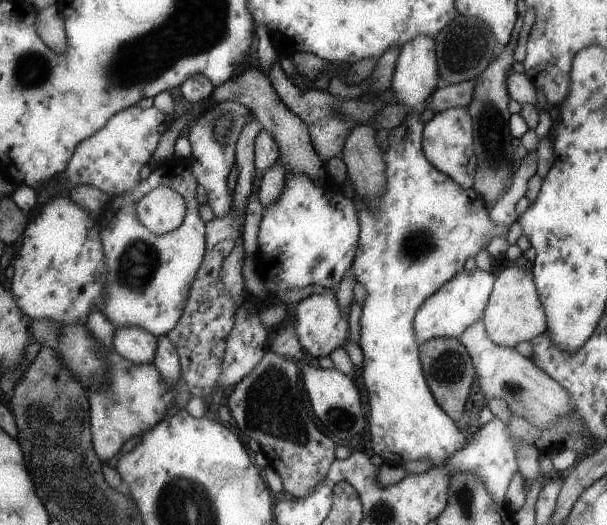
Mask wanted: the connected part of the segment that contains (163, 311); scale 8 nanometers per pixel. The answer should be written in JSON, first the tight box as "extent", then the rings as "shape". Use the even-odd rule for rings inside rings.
{"extent":[101,159,206,337],"shape":[[[172,159],[151,173],[133,188],[124,192],[109,211],[101,231],[107,261],[106,308],[102,308],[116,328],[138,326],[155,337],[167,335],[178,320],[188,300],[188,290],[206,254],[204,222],[198,214],[194,198],[197,177],[189,161]],[[158,186],[173,189],[185,198],[186,216],[176,230],[166,234],[150,232],[134,212],[136,202]]]}

